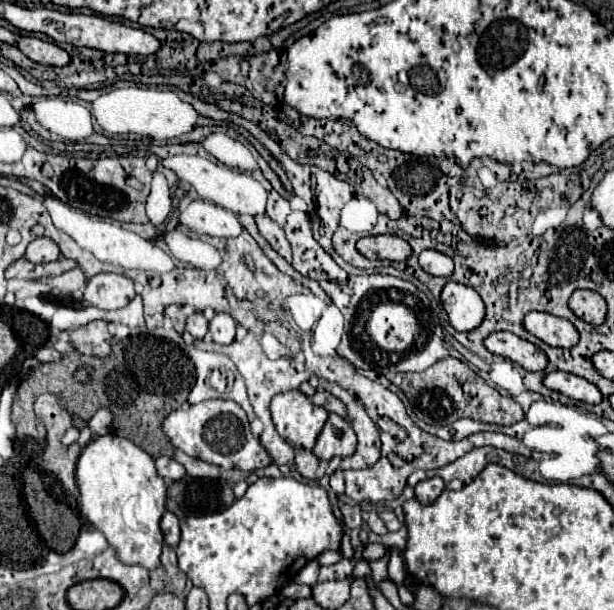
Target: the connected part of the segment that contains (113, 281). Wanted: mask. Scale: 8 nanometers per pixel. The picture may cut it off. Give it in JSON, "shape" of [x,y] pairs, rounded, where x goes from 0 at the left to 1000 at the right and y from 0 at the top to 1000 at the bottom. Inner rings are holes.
{"shape":[[[160,448],[140,464],[137,490],[160,507],[195,507],[221,487],[218,461],[192,448]]]}

